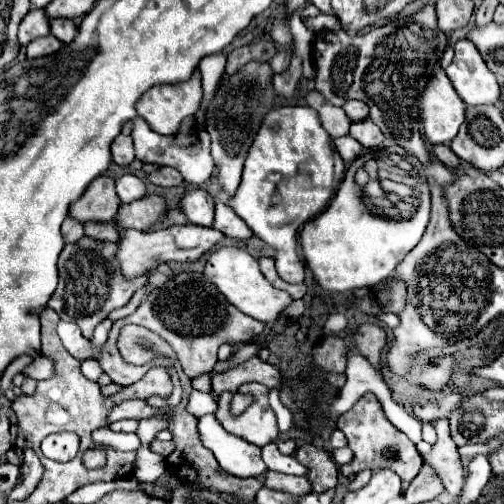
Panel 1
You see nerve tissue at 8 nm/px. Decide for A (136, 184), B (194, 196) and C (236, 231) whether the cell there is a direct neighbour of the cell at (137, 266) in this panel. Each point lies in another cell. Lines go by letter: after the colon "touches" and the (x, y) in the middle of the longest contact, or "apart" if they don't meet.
A: apart
B: touches (200, 225)
C: touches (219, 230)

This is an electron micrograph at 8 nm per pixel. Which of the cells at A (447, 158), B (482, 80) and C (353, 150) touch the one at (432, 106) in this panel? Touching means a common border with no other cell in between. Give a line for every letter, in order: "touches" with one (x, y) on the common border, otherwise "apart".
A: touches (439, 143)
B: touches (454, 88)
C: apart

